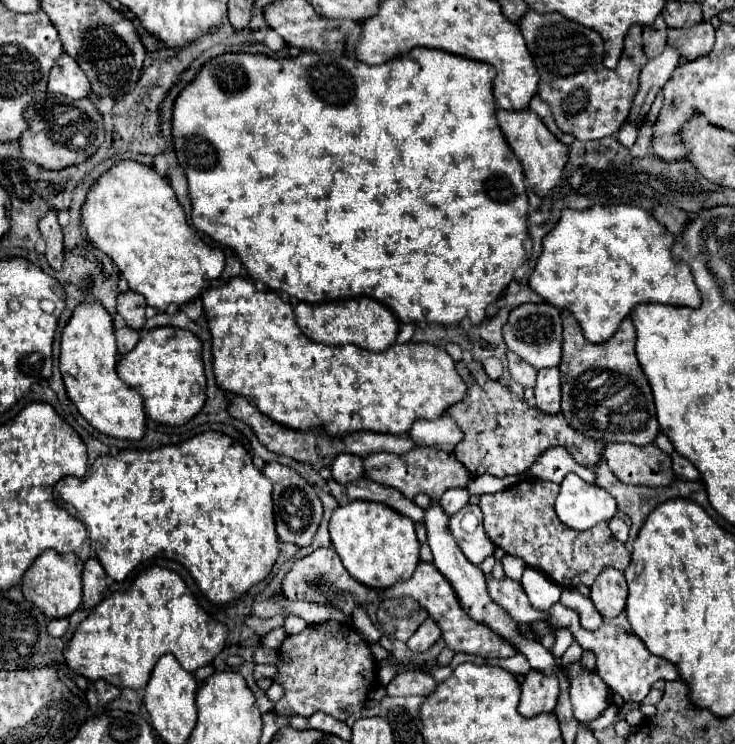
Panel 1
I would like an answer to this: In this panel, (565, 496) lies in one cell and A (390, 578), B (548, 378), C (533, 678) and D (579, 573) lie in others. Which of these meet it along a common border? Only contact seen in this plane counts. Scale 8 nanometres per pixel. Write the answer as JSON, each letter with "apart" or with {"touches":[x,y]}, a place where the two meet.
{"A":"apart","B":"apart","C":"apart","D":{"touches":[564,523]}}

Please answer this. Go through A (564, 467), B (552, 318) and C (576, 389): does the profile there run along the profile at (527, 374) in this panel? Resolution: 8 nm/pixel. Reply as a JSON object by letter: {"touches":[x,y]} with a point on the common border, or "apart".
{"A":"apart","B":{"touches":[523,359]},"C":"apart"}

